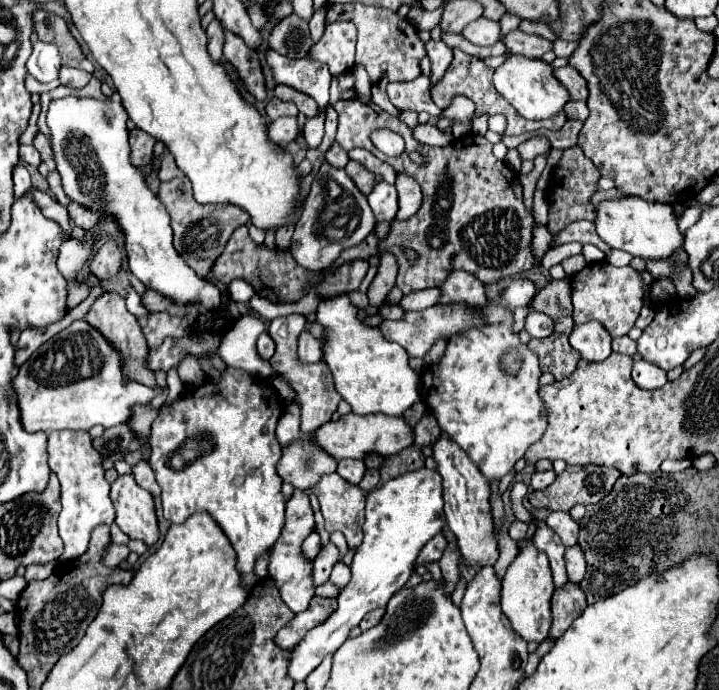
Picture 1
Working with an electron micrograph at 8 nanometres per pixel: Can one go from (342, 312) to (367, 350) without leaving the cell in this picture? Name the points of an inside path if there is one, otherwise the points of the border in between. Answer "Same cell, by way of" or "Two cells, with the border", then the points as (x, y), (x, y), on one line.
Same cell, by way of (357, 331)

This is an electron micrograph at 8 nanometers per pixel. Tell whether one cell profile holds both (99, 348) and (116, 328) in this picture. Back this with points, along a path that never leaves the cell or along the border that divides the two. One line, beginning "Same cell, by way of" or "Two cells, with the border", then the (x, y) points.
Two cells, with the border (86, 320), (95, 330), (98, 330), (112, 343), (115, 350), (120, 352), (125, 380), (129, 379), (148, 387), (158, 387)

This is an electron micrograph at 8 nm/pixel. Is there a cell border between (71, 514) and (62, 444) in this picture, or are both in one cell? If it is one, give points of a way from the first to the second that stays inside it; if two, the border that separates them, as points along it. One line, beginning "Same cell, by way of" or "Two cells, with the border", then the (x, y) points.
Same cell, by way of (64, 479)

